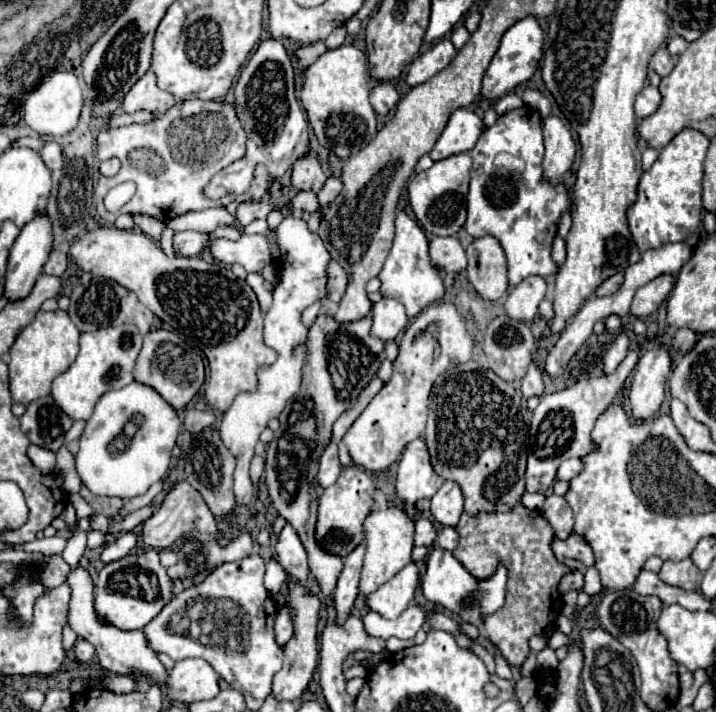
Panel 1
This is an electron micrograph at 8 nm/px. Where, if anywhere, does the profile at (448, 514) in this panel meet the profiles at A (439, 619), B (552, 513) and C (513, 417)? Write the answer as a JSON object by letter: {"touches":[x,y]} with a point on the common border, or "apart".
{"A":"apart","B":"apart","C":{"touches":[460,491]}}

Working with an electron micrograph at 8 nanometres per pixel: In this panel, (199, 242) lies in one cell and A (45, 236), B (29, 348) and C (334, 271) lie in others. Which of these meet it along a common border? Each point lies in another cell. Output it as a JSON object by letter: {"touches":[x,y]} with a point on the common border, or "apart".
{"A":"apart","B":"apart","C":"apart"}

